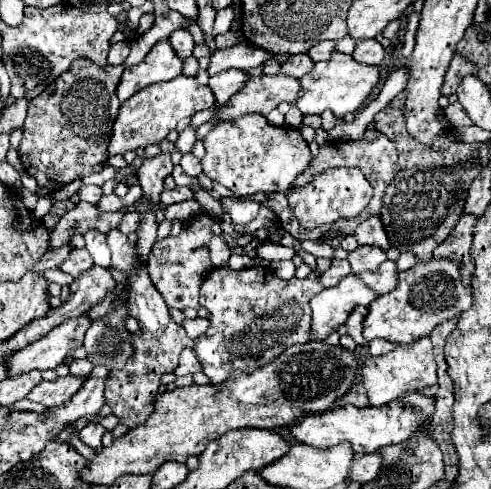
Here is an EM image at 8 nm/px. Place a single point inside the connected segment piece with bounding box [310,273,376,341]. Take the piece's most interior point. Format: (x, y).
(330, 309)

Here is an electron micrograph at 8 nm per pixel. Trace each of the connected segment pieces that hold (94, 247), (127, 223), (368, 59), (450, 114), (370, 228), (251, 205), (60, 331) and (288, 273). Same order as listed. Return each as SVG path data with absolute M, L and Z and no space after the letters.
M90 231L84 235L84 239L86 239L86 249L92 255L94 263L108 269L110 267L110 249L106 245L106 237L98 231Z
M130 211L130 213L126 213L126 215L122 217L118 229L128 235L128 233L134 233L134 231L138 229L138 225L140 225L140 215L138 215L136 211Z
M364 39L364 41L356 43L352 57L364 65L380 65L380 61L384 57L384 47L376 39Z
M450 103L450 105L444 109L444 113L446 113L450 125L454 125L456 129L470 125L470 117L468 117L468 113L464 111L464 107L462 107L460 103Z
M370 217L368 221L360 223L354 231L354 237L358 239L358 245L378 245L380 249L388 249L390 241L388 235L380 223L380 217Z
M224 197L222 199L222 207L232 217L234 223L250 223L258 215L260 203L254 203L254 201L238 201L238 199Z
M84 315L64 321L40 341L34 341L34 345L28 345L26 349L10 357L6 361L8 377L24 375L32 369L38 371L56 369L74 349L82 347L88 327L90 327L90 319Z
M291 260L279 262L279 265L273 270L273 273L285 280L291 279L295 275L296 267Z

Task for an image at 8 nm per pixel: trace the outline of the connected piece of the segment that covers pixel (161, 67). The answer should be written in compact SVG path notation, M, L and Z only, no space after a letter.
M160 41L152 47L152 51L144 57L144 61L140 65L124 69L120 87L116 87L116 95L118 95L120 103L124 103L140 89L144 89L152 83L172 81L180 73L182 73L182 61L176 57L176 53L172 51L168 41Z

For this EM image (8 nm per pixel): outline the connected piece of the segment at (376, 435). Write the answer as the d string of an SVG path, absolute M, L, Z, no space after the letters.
M416 393L406 395L404 399L390 401L382 407L332 407L324 413L314 413L302 419L298 425L292 427L292 437L298 443L306 443L312 447L332 447L338 443L348 441L354 453L376 453L382 447L398 445L408 439L424 421L428 421L434 413L434 399L422 397Z

